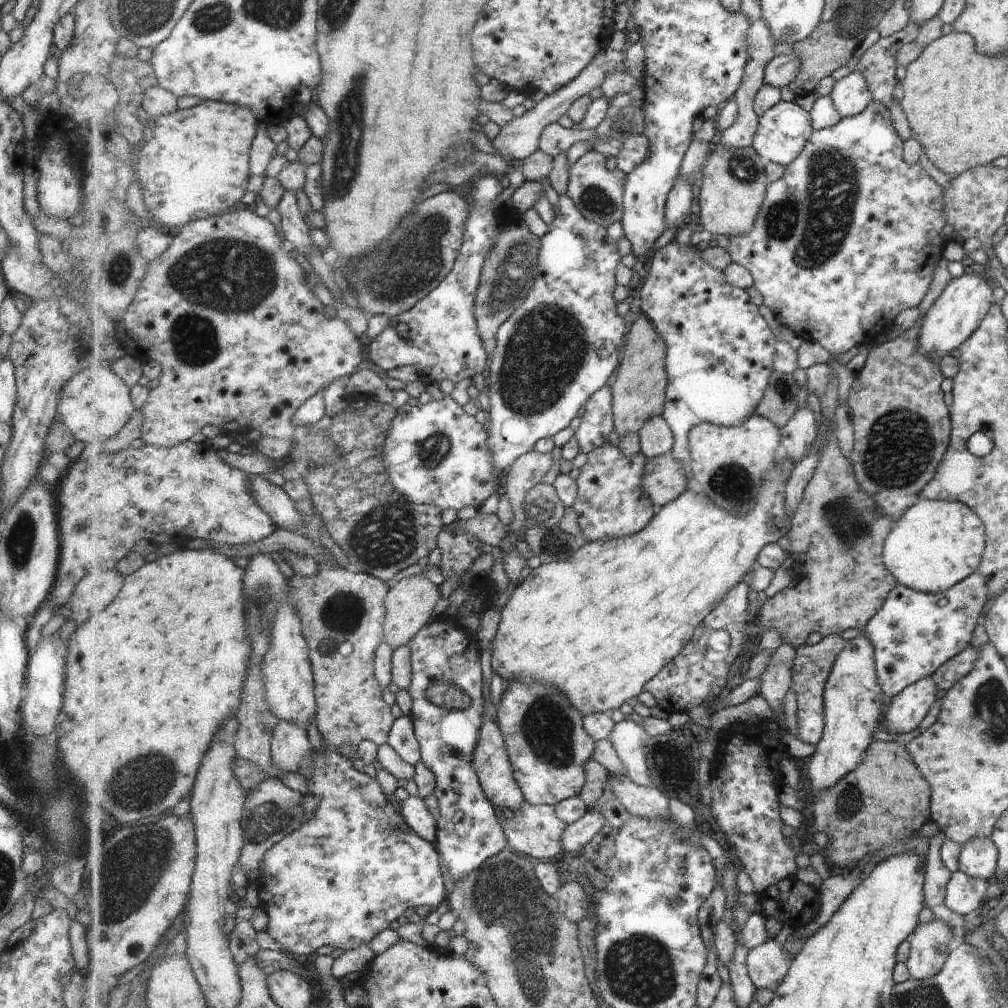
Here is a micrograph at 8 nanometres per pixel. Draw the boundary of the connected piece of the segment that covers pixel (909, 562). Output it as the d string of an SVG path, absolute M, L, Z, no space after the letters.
M921 498L895 522L883 547L883 564L896 578L896 584L923 593L941 593L977 572L985 547L984 527L971 508L955 500Z

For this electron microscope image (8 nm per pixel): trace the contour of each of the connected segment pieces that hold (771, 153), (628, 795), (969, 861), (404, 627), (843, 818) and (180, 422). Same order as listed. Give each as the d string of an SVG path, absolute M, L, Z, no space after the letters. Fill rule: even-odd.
M782 101L759 117L759 127L755 134L753 147L765 161L787 167L793 163L793 160L797 160L801 152L804 152L805 146L809 143L809 136L812 136L814 131L810 112L793 101Z
M609 774L607 784L632 816L659 820L671 818L669 798L659 788L635 784L628 774Z
M973 838L960 846L958 871L987 882L996 870L998 852L990 838Z
M423 574L419 576L407 576L398 582L389 590L388 599L386 600L386 622L384 625L385 642L397 650L407 646L413 638L429 622L437 602L441 598L438 586L435 586L429 578Z
M874 741L865 752L857 770L849 772L832 788L814 794L811 808L814 829L829 838L825 854L831 866L855 870L856 864L867 854L873 854L870 865L864 869L864 878L871 866L888 855L911 852L926 861L927 839L918 838L915 832L929 818L929 788L908 754L897 742ZM849 846L847 852L841 850ZM876 849L876 851L873 851Z
M242 206L228 211L221 216L211 216L211 218L197 220L187 226L180 228L174 234L171 247L165 250L159 258L148 264L148 272L141 282L141 287L133 300L133 304L121 316L120 326L112 324L101 324L98 330L103 341L103 349L110 351L112 347L121 340L123 348L129 350L129 340L141 340L139 350L145 354L150 361L159 363L162 367L160 385L150 392L148 403L143 406L143 426L141 426L141 440L147 446L157 446L160 448L175 447L183 442L188 442L201 432L207 425L214 425L222 431L238 434L246 433L249 430L259 430L263 434L263 440L257 444L261 454L269 459L286 461L292 455L296 447L298 430L293 426L293 416L297 410L305 404L305 400L310 400L319 394L321 390L329 388L335 380L343 376L351 376L363 362L363 338L357 338L347 322L339 316L332 318L323 315L323 305L321 300L313 294L308 282L305 280L305 270L299 262L290 254L290 246L283 244L285 238L281 238L277 226L268 220L255 214L253 207Z

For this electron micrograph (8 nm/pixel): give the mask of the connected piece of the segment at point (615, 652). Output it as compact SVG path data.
M778 455L782 461L778 460L774 470L769 470L765 474L765 484L761 484L761 494L757 494L757 502L755 508L749 514L739 514L731 512L727 508L719 508L709 496L705 493L694 492L686 489L685 492L658 508L657 515L653 518L648 528L641 530L638 534L625 536L625 538L603 538L603 540L595 540L594 542L582 542L579 550L560 562L542 563L542 565L532 572L517 586L515 594L511 596L509 604L502 608L500 623L496 637L492 640L492 669L505 681L510 683L513 680L523 680L524 683L541 682L541 684L551 684L557 690L565 692L565 696L569 696L573 706L583 714L583 717L591 714L610 714L612 710L621 708L623 704L630 704L630 701L638 699L641 692L644 692L645 686L653 679L667 663L676 660L677 656L684 651L685 645L693 639L696 630L711 616L713 610L717 610L717 604L721 604L721 600L725 600L725 596L737 588L737 584L743 582L743 576L752 569L753 564L758 563L760 554L769 544L779 542L783 536L789 536L791 527L793 526L793 517L789 516L789 508L785 500L787 499L787 486L792 478L793 470L796 464L786 455Z

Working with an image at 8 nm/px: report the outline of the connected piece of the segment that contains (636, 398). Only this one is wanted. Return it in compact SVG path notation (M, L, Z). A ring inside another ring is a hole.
M641 311L639 322L634 322L622 350L621 367L611 387L613 394L614 428L618 437L639 434L653 416L663 416L669 378L666 369L668 359L667 340L659 332L649 316Z

